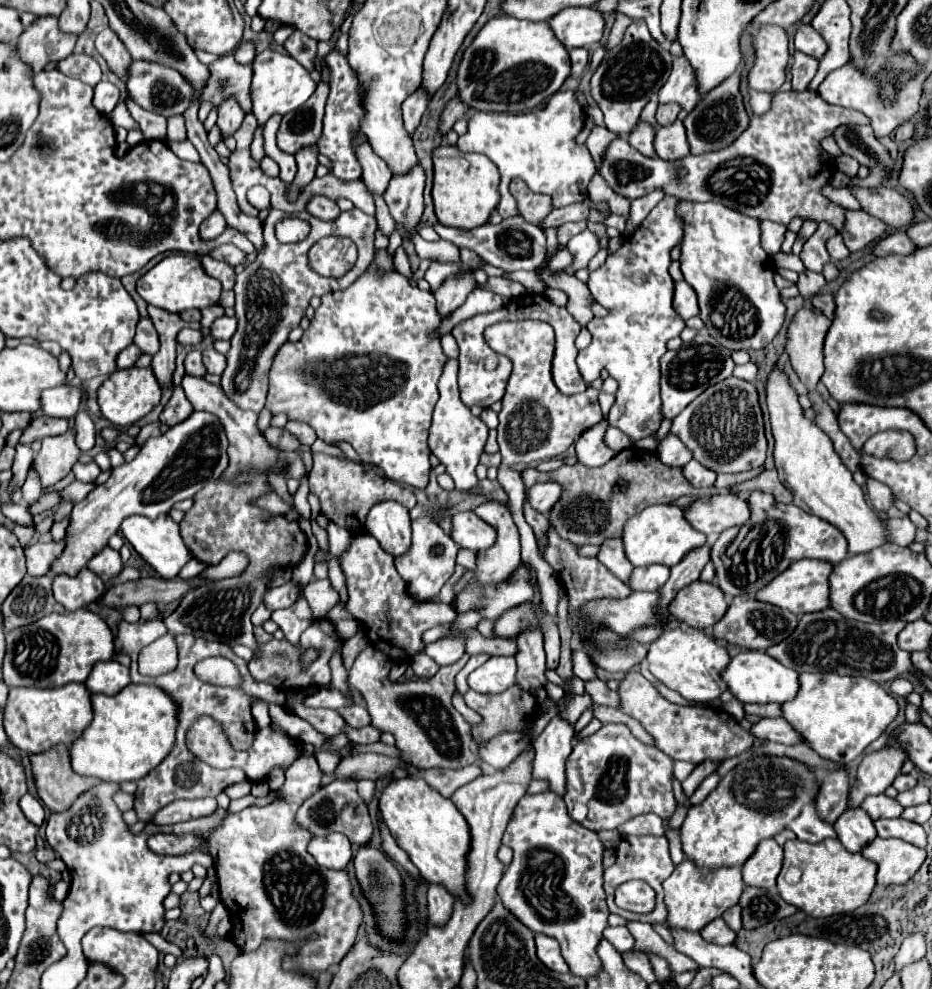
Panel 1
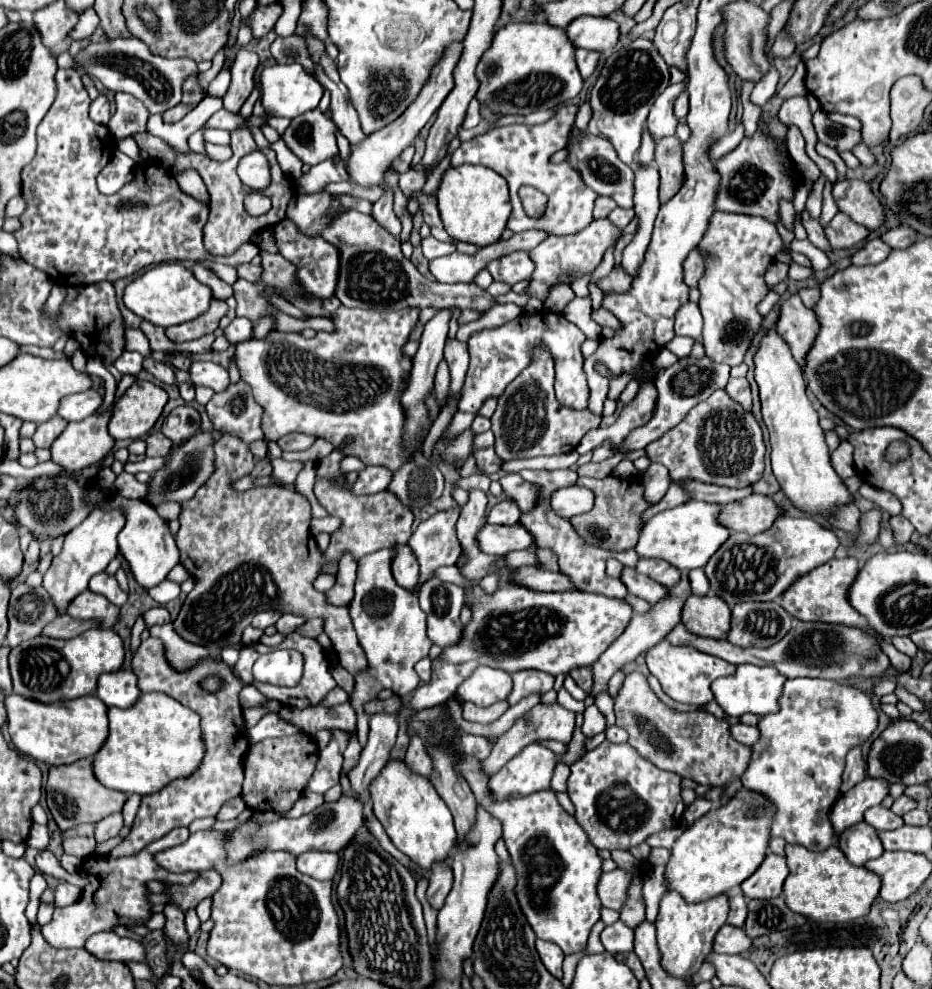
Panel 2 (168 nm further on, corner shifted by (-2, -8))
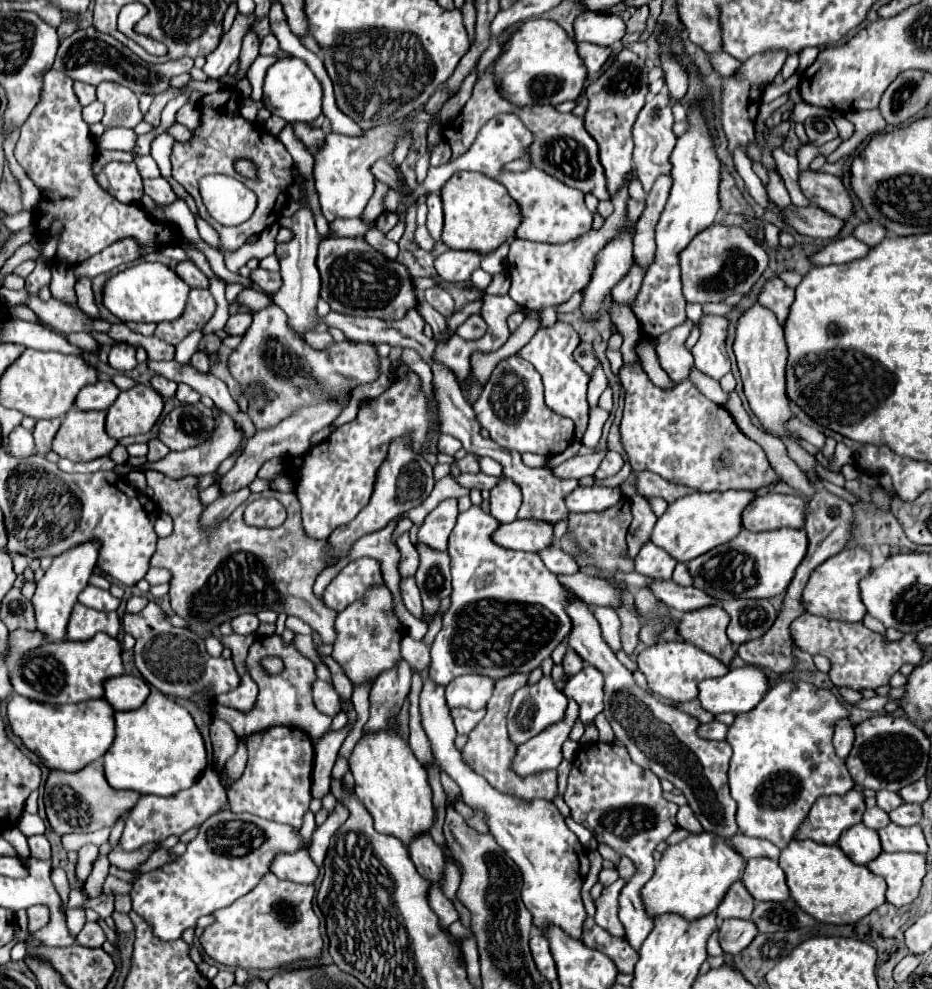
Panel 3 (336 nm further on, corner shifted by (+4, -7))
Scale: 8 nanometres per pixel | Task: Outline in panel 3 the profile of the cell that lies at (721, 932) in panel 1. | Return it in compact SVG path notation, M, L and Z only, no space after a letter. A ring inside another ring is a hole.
M724 920L718 928L718 940L726 954L740 954L758 934L750 920Z

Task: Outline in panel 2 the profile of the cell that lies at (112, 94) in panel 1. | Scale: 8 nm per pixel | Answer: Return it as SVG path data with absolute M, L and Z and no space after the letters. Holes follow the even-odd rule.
M100 95L96 101L92 101L90 117L92 117L92 121L96 121L100 125L106 125L110 121L110 105L104 95Z

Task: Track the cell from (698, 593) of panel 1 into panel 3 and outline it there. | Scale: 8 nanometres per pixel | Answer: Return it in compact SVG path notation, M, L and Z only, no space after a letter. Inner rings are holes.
M704 606L692 612L684 612L678 634L708 652L710 656L718 658L724 664L730 664L734 656L734 646L726 636L728 614L720 606Z

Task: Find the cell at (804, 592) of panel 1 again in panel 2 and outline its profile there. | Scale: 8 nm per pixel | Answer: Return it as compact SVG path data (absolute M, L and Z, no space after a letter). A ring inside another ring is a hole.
M842 557L842 559L832 559L824 565L818 565L816 569L812 569L810 573L806 573L804 577L800 577L800 581L796 581L780 599L780 605L796 619L800 621L820 621L820 623L834 623L834 625L848 625L848 627L858 627L864 629L870 637L876 637L880 641L880 649L884 649L884 653L888 653L892 667L900 669L902 673L906 673L910 669L910 657L900 653L890 641L886 641L882 635L878 635L868 621L856 613L856 609L852 609L852 605L848 603L848 589L852 587L856 575L860 571L860 563L854 557Z

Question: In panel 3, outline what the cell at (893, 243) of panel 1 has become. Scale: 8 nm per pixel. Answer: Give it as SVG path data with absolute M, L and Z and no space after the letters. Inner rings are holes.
M850 236L850 238L838 238L838 240L832 240L828 242L814 258L812 262L816 264L846 264L846 262L852 262L852 260L860 260L864 256L868 256L872 248L866 246L864 242L860 242L858 238Z

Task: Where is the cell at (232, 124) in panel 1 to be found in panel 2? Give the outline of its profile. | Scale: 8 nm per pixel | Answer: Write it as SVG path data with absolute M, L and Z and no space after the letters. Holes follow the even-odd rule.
M240 49L234 65L230 67L232 81L224 95L224 109L238 113L242 103L248 99L248 95L254 89L254 71L256 71L258 63L260 63L260 57L254 51Z

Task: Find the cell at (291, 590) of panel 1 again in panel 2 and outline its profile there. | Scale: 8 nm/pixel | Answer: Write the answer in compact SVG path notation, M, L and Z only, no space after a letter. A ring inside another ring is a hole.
M262 611L262 613L256 613L256 617L252 619L252 627L264 631L266 627L274 625L278 619L280 619L280 611Z

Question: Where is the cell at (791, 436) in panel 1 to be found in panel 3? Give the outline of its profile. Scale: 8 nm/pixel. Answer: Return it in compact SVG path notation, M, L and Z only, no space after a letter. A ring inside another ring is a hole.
M756 304L754 308L746 310L740 316L736 328L736 340L734 340L734 354L744 382L744 394L748 398L752 412L760 420L762 428L776 438L788 438L792 442L798 442L800 436L786 428L794 414L790 410L790 398L786 394L788 348L784 340L784 328L778 324L776 316L770 310Z

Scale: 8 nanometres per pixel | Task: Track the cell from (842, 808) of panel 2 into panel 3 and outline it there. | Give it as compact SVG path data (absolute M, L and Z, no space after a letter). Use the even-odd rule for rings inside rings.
M856 788L842 796L824 796L818 798L810 810L810 820L798 838L810 838L822 844L836 844L840 834L862 822L862 812L866 810L864 794Z

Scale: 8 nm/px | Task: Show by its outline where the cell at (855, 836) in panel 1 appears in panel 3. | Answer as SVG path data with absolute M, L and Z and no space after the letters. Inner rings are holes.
M856 824L854 828L842 832L838 846L854 864L866 864L882 852L876 830L866 828L864 824Z

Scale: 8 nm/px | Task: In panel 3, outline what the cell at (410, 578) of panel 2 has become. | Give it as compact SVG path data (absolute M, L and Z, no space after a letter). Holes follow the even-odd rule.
M414 576L400 580L400 594L402 594L402 602L408 608L408 612L414 614L416 618L420 618L422 616L422 602L420 602L420 592L418 592Z

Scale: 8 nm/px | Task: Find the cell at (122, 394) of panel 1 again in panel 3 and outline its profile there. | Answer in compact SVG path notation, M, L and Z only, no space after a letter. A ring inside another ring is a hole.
M136 384L130 390L120 392L116 402L108 408L106 432L116 440L124 436L146 434L152 430L162 408L162 396L154 388Z

